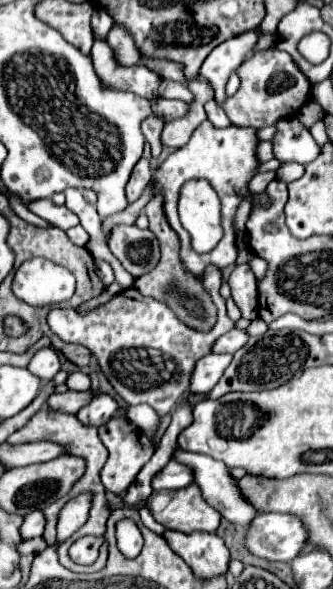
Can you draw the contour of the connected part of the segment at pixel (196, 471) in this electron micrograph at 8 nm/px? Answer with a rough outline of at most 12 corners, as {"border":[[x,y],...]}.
{"border":[[175,449],[203,499],[247,527],[257,515],[221,461]]}

